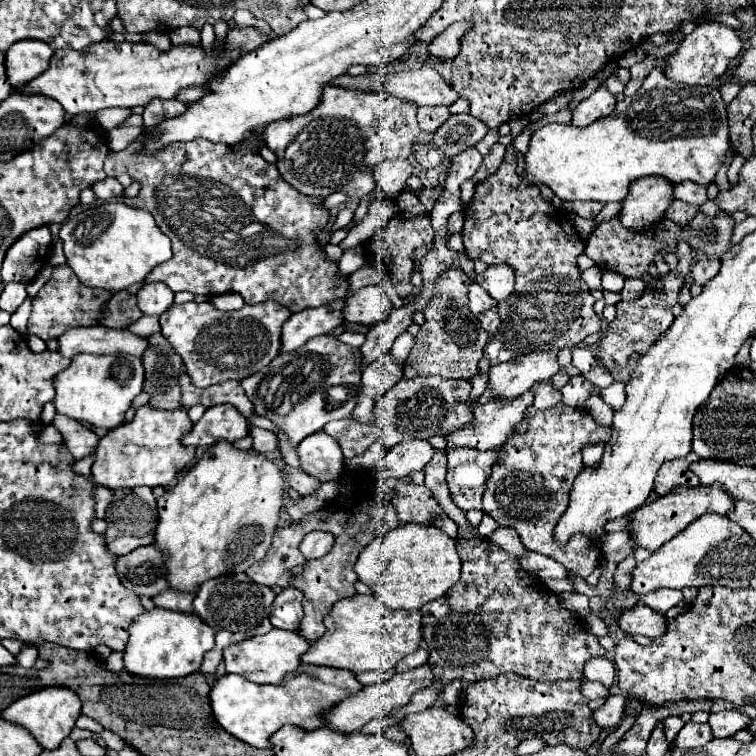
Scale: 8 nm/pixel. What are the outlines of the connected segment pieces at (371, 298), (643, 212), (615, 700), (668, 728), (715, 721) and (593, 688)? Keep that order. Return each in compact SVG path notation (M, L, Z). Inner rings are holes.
M364 286L354 296L346 298L346 306L342 314L344 320L348 322L374 326L384 322L390 310L392 310L392 302L388 300L388 296L380 286Z
M638 178L622 202L622 210L618 214L620 222L634 230L644 230L646 226L658 222L674 200L672 192L674 186L670 186L666 178Z
M608 696L606 702L594 710L594 720L600 728L616 728L624 714L626 696Z
M668 716L668 718L662 720L662 724L664 724L664 734L666 734L666 738L668 738L670 742L674 742L678 730L684 726L684 722L680 720L680 716Z
M724 710L724 712L710 712L708 724L714 732L714 738L730 738L738 730L750 724L750 718L738 710Z
M582 680L582 682L580 682L580 692L582 692L582 696L586 696L586 698L590 698L590 700L610 694L600 682L590 682L590 680Z

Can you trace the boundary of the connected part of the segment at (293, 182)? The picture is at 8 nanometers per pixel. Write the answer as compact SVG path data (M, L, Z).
M326 86L322 102L310 114L266 126L262 140L276 154L282 178L300 194L327 197L337 189L326 184L340 184L340 190L350 198L360 198L376 188L374 166L384 158L408 158L418 134L416 104L388 96L386 92L382 94L380 90L356 92Z

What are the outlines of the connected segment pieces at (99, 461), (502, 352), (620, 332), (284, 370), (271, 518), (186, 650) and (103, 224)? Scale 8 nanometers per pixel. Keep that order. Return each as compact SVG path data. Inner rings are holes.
M142 406L130 424L112 428L96 448L92 480L104 488L136 488L136 486L168 486L178 472L194 460L194 448L184 446L182 438L192 428L186 410L156 410Z
M514 146L506 148L504 160L500 168L490 174L486 180L476 184L476 192L472 200L464 208L466 220L462 228L464 248L468 250L470 258L480 258L486 264L508 264L516 272L516 288L514 292L498 304L500 310L500 328L488 340L484 350L484 358L480 366L486 364L486 370L492 364L506 362L510 358L518 358L530 352L558 352L562 348L576 348L584 342L584 338L592 332L600 332L600 318L594 312L594 296L590 288L580 276L576 258L584 252L584 240L578 232L564 220L556 220L556 210L540 198L538 186L524 182L516 174L516 150Z
M684 242L678 244L678 250L676 250L676 256L678 256L678 268L670 274L666 274L664 278L660 278L656 286L648 286L644 290L644 294L632 302L618 302L616 304L616 318L608 324L608 332L604 334L604 338L598 342L598 360L612 372L620 372L628 360L632 356L642 356L646 354L646 350L650 350L658 338L672 326L674 322L674 316L672 316L672 306L678 302L678 294L680 294L680 288L684 286L684 280L686 280L686 274L690 272L690 262L692 262L692 248Z
M316 336L308 340L300 350L280 354L266 366L266 370L258 370L250 378L244 378L240 384L246 390L248 398L256 406L258 416L272 420L280 430L284 430L294 446L298 446L306 436L322 430L324 424L332 420L350 418L350 410L354 410L354 402L358 402L360 372L362 372L362 352L340 342L336 336ZM346 386L348 400L342 404L330 404L328 388Z
M218 440L210 446L194 468L172 488L158 498L158 528L154 544L168 556L166 578L176 590L198 590L208 578L216 578L230 572L244 572L250 564L264 558L270 548L272 534L278 528L280 508L286 498L286 472L266 454L258 454L254 448L240 450L232 442Z
M160 606L140 614L130 626L130 640L124 650L124 670L146 678L180 678L200 670L202 658L214 648L214 630L196 614L162 610Z
M104 202L104 204L92 206L72 218L68 218L60 226L60 240L64 242L66 262L76 272L80 282L86 286L104 288L110 292L126 290L132 284L142 284L154 266L172 258L170 238L158 228L152 214L146 210L140 210L140 208L132 208L124 202Z

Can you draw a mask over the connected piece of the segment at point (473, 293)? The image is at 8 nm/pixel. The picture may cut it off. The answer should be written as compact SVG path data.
M476 282L470 284L470 292L468 292L468 296L470 296L470 310L472 310L474 314L480 314L480 312L484 312L484 310L496 306L494 298L490 298L490 294L486 294L486 290L478 288Z

